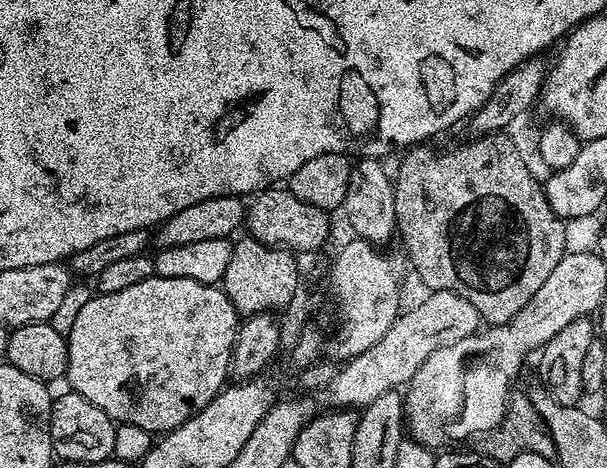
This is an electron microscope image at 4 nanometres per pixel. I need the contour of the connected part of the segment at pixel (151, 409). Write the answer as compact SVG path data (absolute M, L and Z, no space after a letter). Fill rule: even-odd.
M155 275L144 279L144 283L135 283L132 287L127 287L124 291L98 293L91 296L88 303L84 303L80 315L76 315L76 323L72 323L72 331L66 337L68 363L65 380L70 381L69 388L73 392L84 395L88 403L96 403L96 407L100 407L100 411L107 413L115 423L144 427L144 431L152 435L165 435L180 427L192 414L199 413L205 405L212 403L212 399L218 393L222 392L230 377L230 356L234 351L234 344L238 341L239 324L240 315L232 307L226 290L218 285L196 283L196 279L168 279Z

